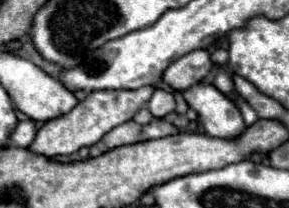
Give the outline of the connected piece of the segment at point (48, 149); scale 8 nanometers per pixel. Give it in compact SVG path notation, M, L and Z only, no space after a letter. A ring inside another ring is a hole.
M145 85L139 89L105 89L105 91L91 91L85 101L79 101L69 113L59 115L51 121L47 121L39 133L37 139L31 143L31 151L33 153L41 153L45 157L55 157L55 155L71 155L75 151L79 151L81 147L91 147L93 143L97 143L107 131L111 131L113 127L133 119L133 115L147 105L149 97L153 95L155 87L153 85Z

